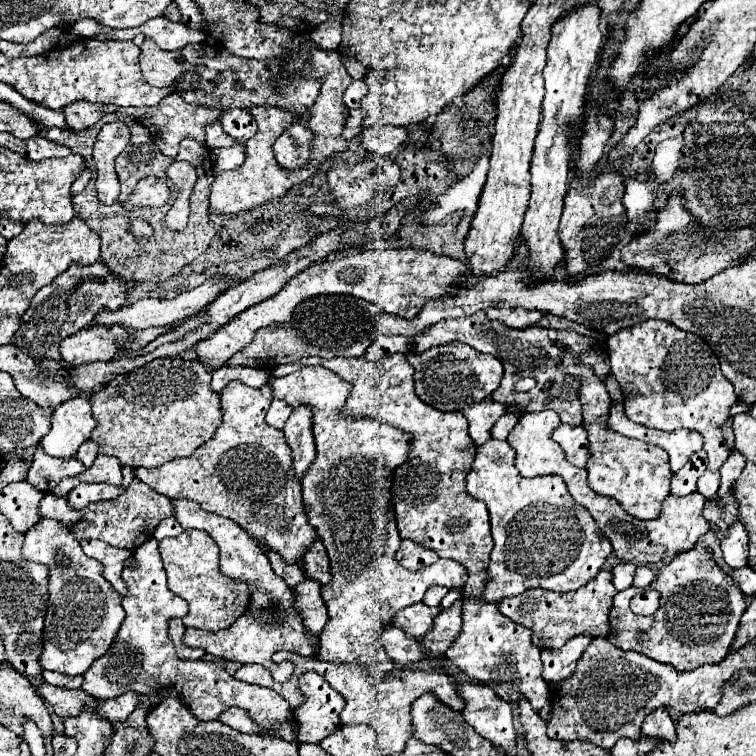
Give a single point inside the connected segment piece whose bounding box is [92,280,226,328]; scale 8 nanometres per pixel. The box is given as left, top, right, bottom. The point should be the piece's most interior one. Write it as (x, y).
(148, 312)

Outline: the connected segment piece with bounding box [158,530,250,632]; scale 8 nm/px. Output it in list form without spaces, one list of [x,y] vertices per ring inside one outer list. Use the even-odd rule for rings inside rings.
[[[184,530],[176,538],[158,542],[158,550],[168,574],[168,588],[188,602],[188,614],[182,618],[186,626],[202,630],[228,628],[248,604],[248,586],[238,580],[228,580],[218,572],[218,548],[214,540],[200,530]]]

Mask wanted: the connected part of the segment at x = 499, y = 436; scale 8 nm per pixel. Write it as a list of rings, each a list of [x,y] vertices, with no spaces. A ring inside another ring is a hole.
[[[504,414],[496,424],[494,424],[494,428],[492,428],[492,436],[496,438],[496,440],[506,440],[506,436],[510,434],[510,430],[514,428],[514,424],[518,422],[518,416],[514,416],[514,414]]]

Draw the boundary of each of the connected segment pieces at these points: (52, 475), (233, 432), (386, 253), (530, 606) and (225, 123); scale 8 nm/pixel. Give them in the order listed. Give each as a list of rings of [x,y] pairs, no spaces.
[[[40,448],[34,454],[32,466],[28,470],[28,482],[34,488],[40,488],[42,492],[52,490],[62,478],[68,476],[78,476],[80,472],[84,472],[84,464],[76,458],[70,460],[62,460],[62,458],[50,458],[48,454],[44,454]]]
[[[230,382],[222,392],[222,426],[214,436],[202,444],[192,456],[170,460],[168,464],[156,468],[136,468],[136,476],[146,482],[152,490],[174,498],[174,500],[194,500],[204,510],[234,520],[244,532],[252,536],[262,548],[276,552],[284,562],[300,562],[304,552],[312,546],[312,540],[318,540],[316,530],[308,524],[302,500],[300,480],[292,472],[292,452],[286,444],[282,430],[276,430],[266,424],[264,416],[272,402],[270,384],[264,388],[250,388],[242,382]]]
[[[398,248],[398,250],[358,250],[348,252],[342,258],[324,260],[324,264],[312,264],[300,276],[288,280],[288,284],[268,300],[254,304],[252,308],[240,312],[234,320],[224,324],[214,336],[196,344],[194,354],[196,362],[204,364],[208,372],[226,364],[238,350],[248,346],[258,328],[266,328],[272,324],[286,324],[294,312],[294,308],[320,294],[350,294],[354,298],[362,298],[378,304],[382,310],[400,314],[404,318],[412,318],[420,306],[430,298],[442,298],[456,292],[460,276],[466,272],[466,266],[448,256],[436,256],[432,252],[422,252],[414,248]]]
[[[602,570],[592,582],[574,592],[560,594],[548,592],[544,588],[532,588],[528,592],[522,592],[520,596],[504,598],[502,602],[498,602],[498,606],[500,612],[508,616],[512,622],[532,630],[534,646],[558,648],[564,646],[572,636],[580,636],[580,632],[588,632],[588,636],[608,636],[610,632],[608,614],[614,596],[616,588],[612,586],[612,572]]]
[[[228,110],[224,120],[222,120],[222,128],[226,134],[234,136],[240,144],[244,144],[248,138],[252,138],[256,134],[256,120],[254,116],[250,116],[246,110]]]

